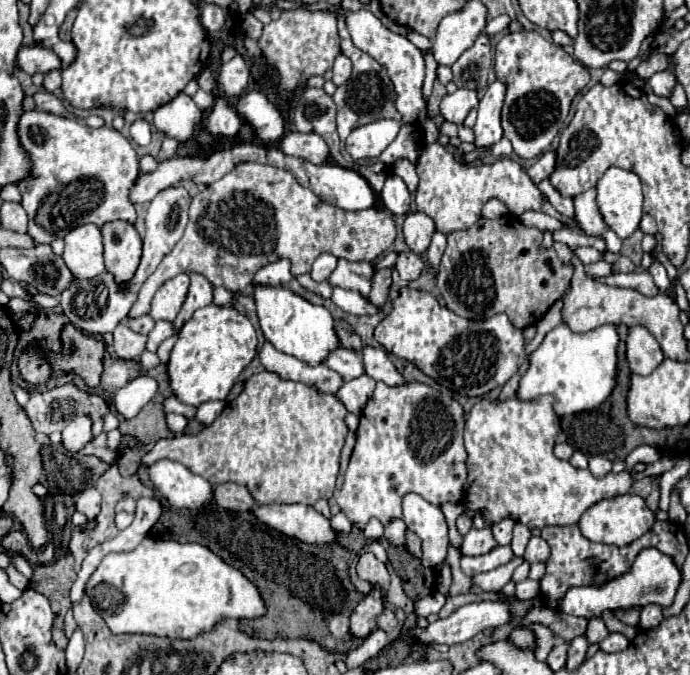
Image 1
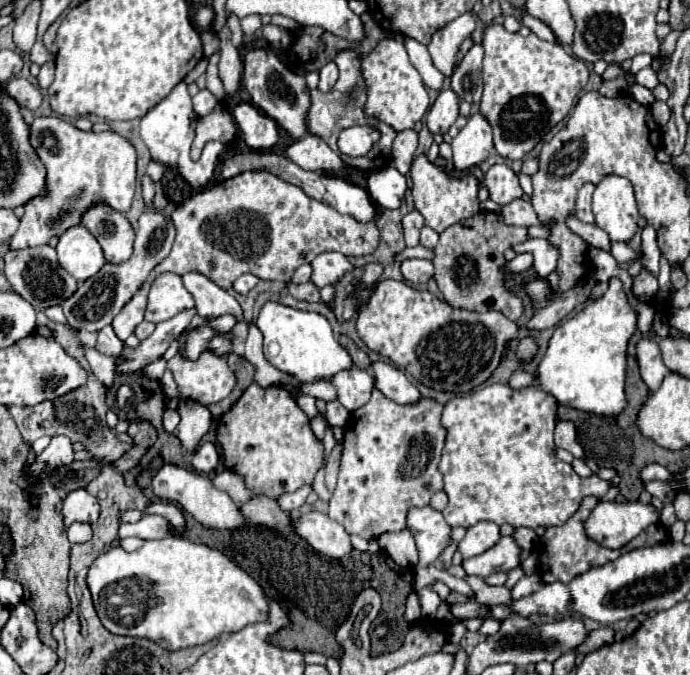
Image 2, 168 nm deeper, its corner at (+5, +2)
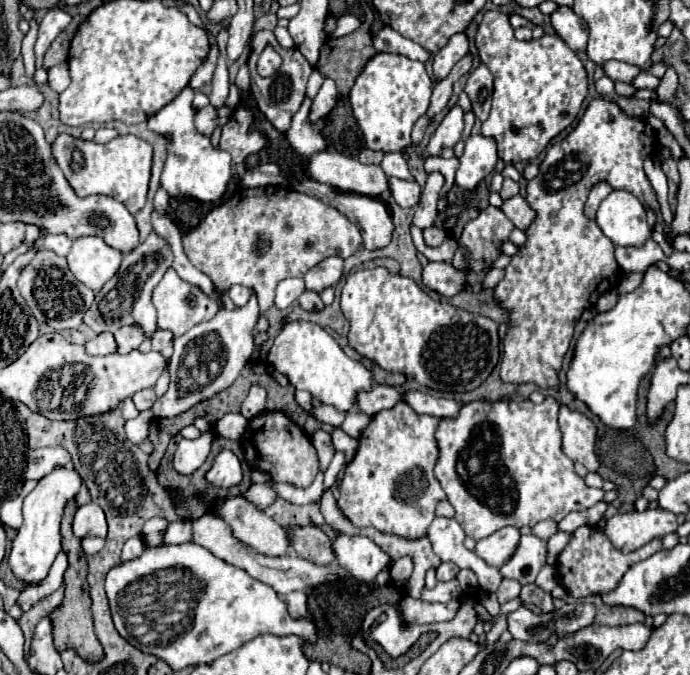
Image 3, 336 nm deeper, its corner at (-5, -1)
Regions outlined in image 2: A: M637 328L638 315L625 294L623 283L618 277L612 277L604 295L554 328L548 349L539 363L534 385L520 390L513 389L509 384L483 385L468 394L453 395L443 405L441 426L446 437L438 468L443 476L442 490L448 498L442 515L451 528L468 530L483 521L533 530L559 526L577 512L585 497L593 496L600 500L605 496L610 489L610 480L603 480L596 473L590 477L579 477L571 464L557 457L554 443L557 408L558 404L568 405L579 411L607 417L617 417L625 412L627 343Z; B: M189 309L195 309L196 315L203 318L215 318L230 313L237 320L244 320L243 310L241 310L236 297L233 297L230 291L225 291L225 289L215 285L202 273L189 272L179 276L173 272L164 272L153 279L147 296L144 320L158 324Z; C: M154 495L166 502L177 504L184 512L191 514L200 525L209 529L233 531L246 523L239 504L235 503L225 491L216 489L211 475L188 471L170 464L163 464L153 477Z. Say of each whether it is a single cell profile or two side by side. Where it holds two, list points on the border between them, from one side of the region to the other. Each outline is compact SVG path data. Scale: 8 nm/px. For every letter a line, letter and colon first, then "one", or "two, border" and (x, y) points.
A: two, border (535, 385), (546, 390), (558, 403)
B: two, border (181, 276), (184, 288), (193, 299), (194, 308)
C: one

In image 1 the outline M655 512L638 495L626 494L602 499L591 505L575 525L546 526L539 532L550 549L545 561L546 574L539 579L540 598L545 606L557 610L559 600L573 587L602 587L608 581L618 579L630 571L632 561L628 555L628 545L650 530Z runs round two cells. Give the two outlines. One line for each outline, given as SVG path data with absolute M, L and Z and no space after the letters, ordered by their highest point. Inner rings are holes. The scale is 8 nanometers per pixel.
M626 494L602 499L591 505L578 520L577 527L592 542L623 547L642 537L655 521L655 512L648 508L645 499L635 494Z
M575 525L546 526L539 532L550 549L550 556L545 561L546 574L539 579L540 598L545 606L557 610L559 600L573 587L602 587L608 581L618 579L630 571L632 561L628 547L592 542L582 535Z

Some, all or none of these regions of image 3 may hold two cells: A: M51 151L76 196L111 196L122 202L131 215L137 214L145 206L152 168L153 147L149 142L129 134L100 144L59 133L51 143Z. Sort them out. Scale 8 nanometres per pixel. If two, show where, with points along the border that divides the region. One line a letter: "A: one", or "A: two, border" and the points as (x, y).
A: one

